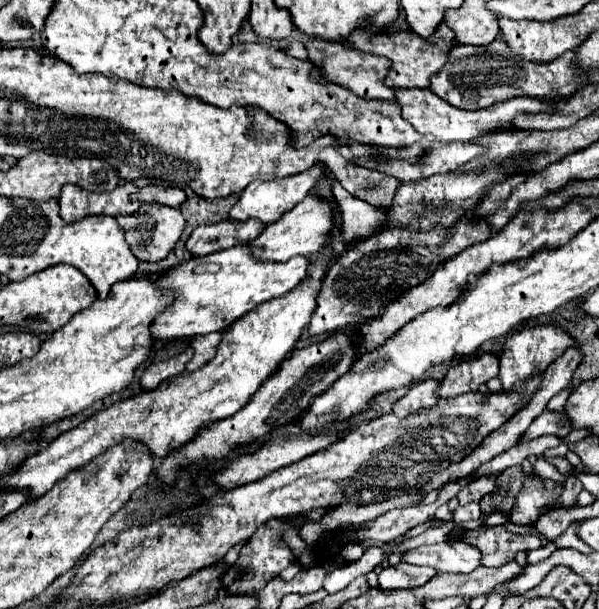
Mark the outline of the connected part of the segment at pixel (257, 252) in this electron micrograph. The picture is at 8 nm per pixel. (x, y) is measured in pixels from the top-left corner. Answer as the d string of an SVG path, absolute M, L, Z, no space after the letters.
M309 193L301 203L297 203L291 211L283 213L279 221L273 225L267 225L253 241L247 243L251 257L259 261L289 261L295 255L313 255L321 245L325 243L325 237L329 237L329 225L333 225L333 211L329 205L317 197L315 193Z

